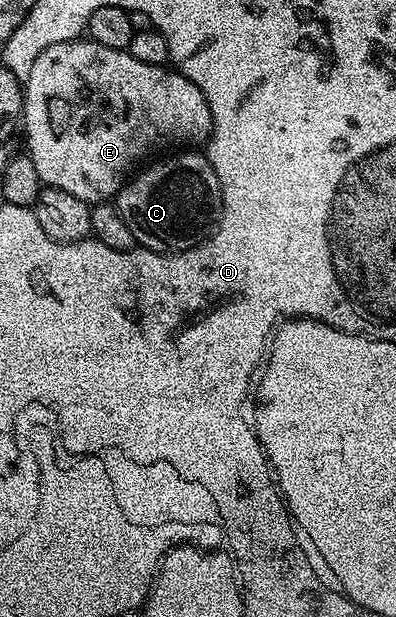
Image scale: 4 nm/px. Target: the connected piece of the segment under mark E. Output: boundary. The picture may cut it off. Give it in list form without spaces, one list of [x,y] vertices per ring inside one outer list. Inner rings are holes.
[[[76,39],[57,43],[53,47],[45,47],[45,51],[41,51],[37,55],[37,59],[33,63],[33,71],[29,71],[23,86],[21,129],[27,132],[26,152],[33,159],[33,167],[37,167],[37,175],[43,180],[44,186],[59,188],[61,191],[68,192],[69,195],[88,203],[107,203],[118,194],[121,186],[128,180],[129,174],[140,164],[138,161],[142,157],[149,156],[154,149],[163,149],[166,145],[179,145],[175,147],[202,146],[211,135],[211,112],[209,105],[205,103],[203,92],[189,78],[174,68],[141,63],[141,59],[133,59],[133,55],[126,49],[101,47],[101,43],[90,39]]]

